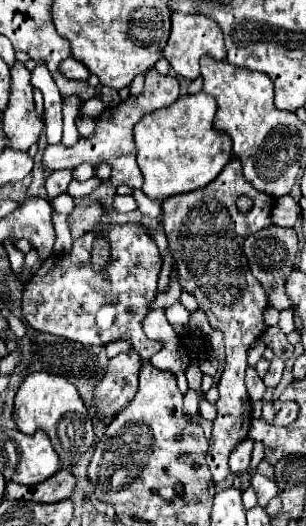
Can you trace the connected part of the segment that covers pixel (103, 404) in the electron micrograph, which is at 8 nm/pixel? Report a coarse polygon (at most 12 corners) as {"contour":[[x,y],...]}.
{"contour":[[141,357],[109,359],[97,411],[115,417],[135,397]]}

